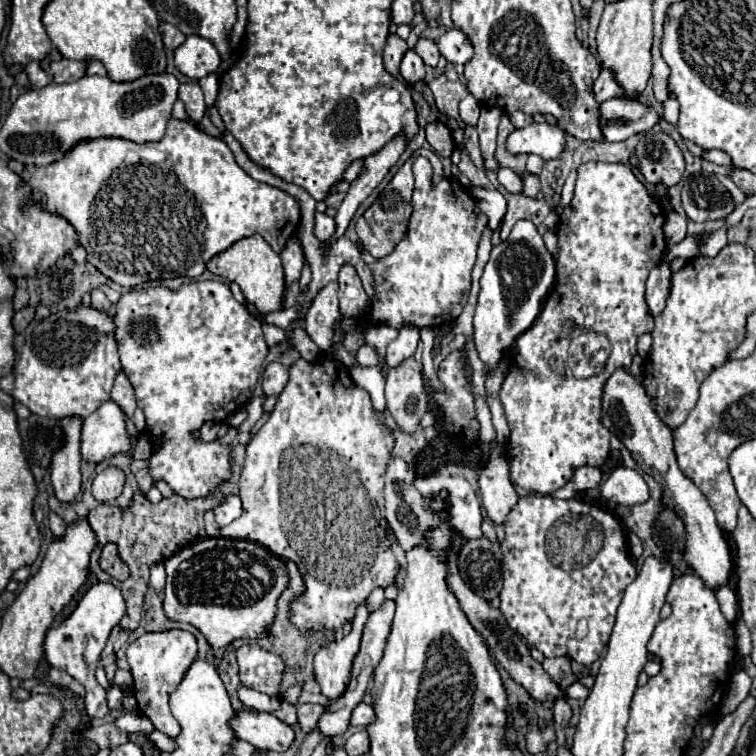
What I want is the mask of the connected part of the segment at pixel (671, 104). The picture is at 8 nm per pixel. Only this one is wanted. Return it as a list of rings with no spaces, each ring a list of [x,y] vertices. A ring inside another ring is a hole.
[[[669,96],[669,98],[665,100],[663,110],[665,110],[663,118],[665,118],[671,126],[677,126],[677,120],[679,120],[679,104],[677,104],[677,100],[675,100],[673,96]]]

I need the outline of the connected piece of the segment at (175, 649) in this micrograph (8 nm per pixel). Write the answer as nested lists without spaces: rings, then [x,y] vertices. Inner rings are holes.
[[[183,630],[143,634],[127,648],[127,660],[131,666],[131,674],[133,674],[133,692],[137,698],[137,708],[143,716],[147,716],[153,722],[153,726],[159,732],[163,732],[171,738],[177,736],[179,724],[169,710],[169,704],[167,704],[169,694],[183,680],[183,676],[189,670],[189,666],[193,664],[195,656],[197,656],[195,636],[189,632],[183,632]]]

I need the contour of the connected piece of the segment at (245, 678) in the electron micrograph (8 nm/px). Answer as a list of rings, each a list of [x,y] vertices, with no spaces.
[[[243,644],[235,652],[239,664],[241,684],[263,692],[271,698],[281,698],[281,682],[285,674],[285,660],[277,652],[267,652],[259,644]]]

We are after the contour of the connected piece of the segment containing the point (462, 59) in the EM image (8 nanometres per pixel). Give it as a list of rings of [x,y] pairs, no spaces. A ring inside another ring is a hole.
[[[451,28],[447,30],[439,42],[439,52],[447,58],[447,62],[451,64],[465,64],[471,56],[473,56],[473,44],[467,38],[465,32],[461,32],[459,28]]]

